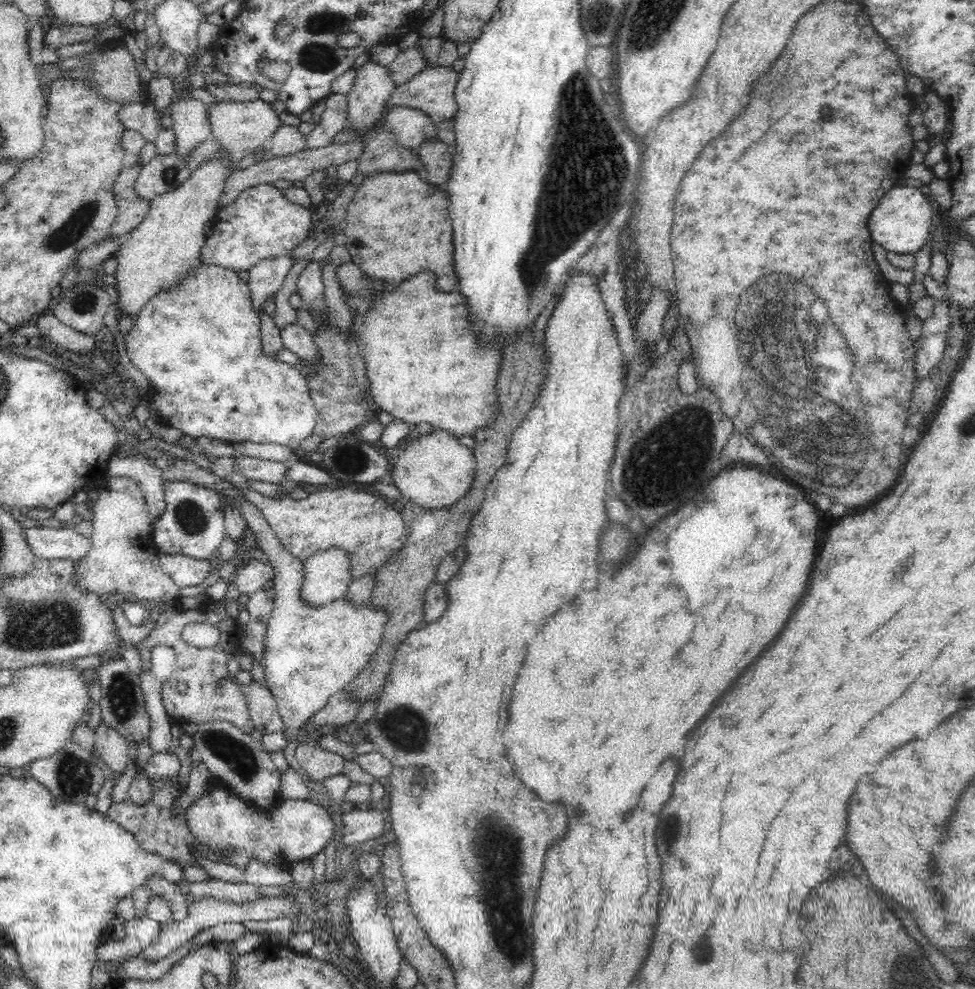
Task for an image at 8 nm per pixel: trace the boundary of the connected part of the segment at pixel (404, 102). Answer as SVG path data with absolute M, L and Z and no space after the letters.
M451 66L427 68L418 72L409 82L406 82L406 84L396 87L390 95L388 104L390 108L406 107L420 109L428 115L436 125L442 122L450 124L451 119L459 109L457 100L455 99L455 87L457 86L458 78L459 73L455 72Z

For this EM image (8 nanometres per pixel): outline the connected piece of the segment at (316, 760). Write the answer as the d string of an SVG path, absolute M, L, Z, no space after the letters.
M316 742L298 743L294 756L297 758L299 769L316 782L322 782L327 776L343 774L347 762L341 755L334 753L334 750L329 752L320 749Z

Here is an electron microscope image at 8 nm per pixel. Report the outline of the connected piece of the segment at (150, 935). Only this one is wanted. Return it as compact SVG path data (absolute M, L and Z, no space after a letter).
M148 916L135 917L123 923L126 935L122 940L106 941L102 944L101 961L113 961L124 964L140 956L149 946L162 926Z

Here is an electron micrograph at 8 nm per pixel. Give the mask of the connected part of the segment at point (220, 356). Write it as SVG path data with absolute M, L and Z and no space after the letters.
M204 262L199 269L184 279L182 286L172 286L168 294L158 294L147 302L144 310L135 318L132 329L125 337L126 350L132 364L146 378L149 386L146 396L157 406L161 417L168 420L168 424L178 430L182 430L186 437L206 436L231 443L243 443L250 441L258 444L277 444L288 448L298 448L300 443L312 432L316 422L316 407L308 393L306 377L300 373L298 367L282 363L274 355L262 355L261 330L256 311L250 305L250 292L247 282L240 279L232 270L223 269L220 266L209 265Z

